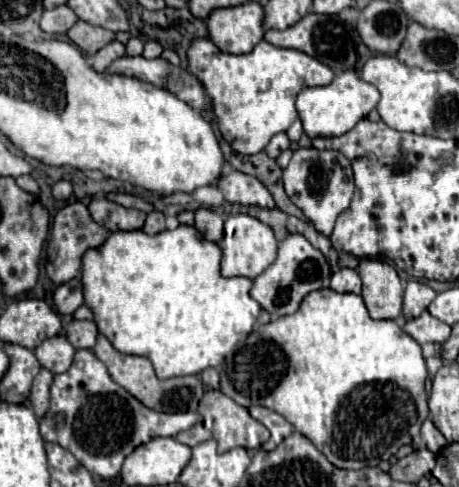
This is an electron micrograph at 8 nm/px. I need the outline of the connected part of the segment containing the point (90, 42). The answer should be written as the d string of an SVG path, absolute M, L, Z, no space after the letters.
M78 20L70 30L68 30L68 38L86 54L96 54L100 48L104 48L106 44L110 44L116 34L112 30L100 28L100 26L92 26L84 20Z

